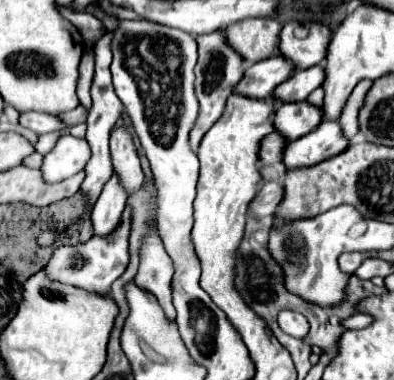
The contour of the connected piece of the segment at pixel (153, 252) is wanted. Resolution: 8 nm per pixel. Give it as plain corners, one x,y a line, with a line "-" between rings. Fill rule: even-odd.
151,233
143,243
141,267
135,277
137,287
147,293
153,293
163,313
173,321
175,307
171,303
171,277
173,277
173,261
165,253
165,247
157,233

